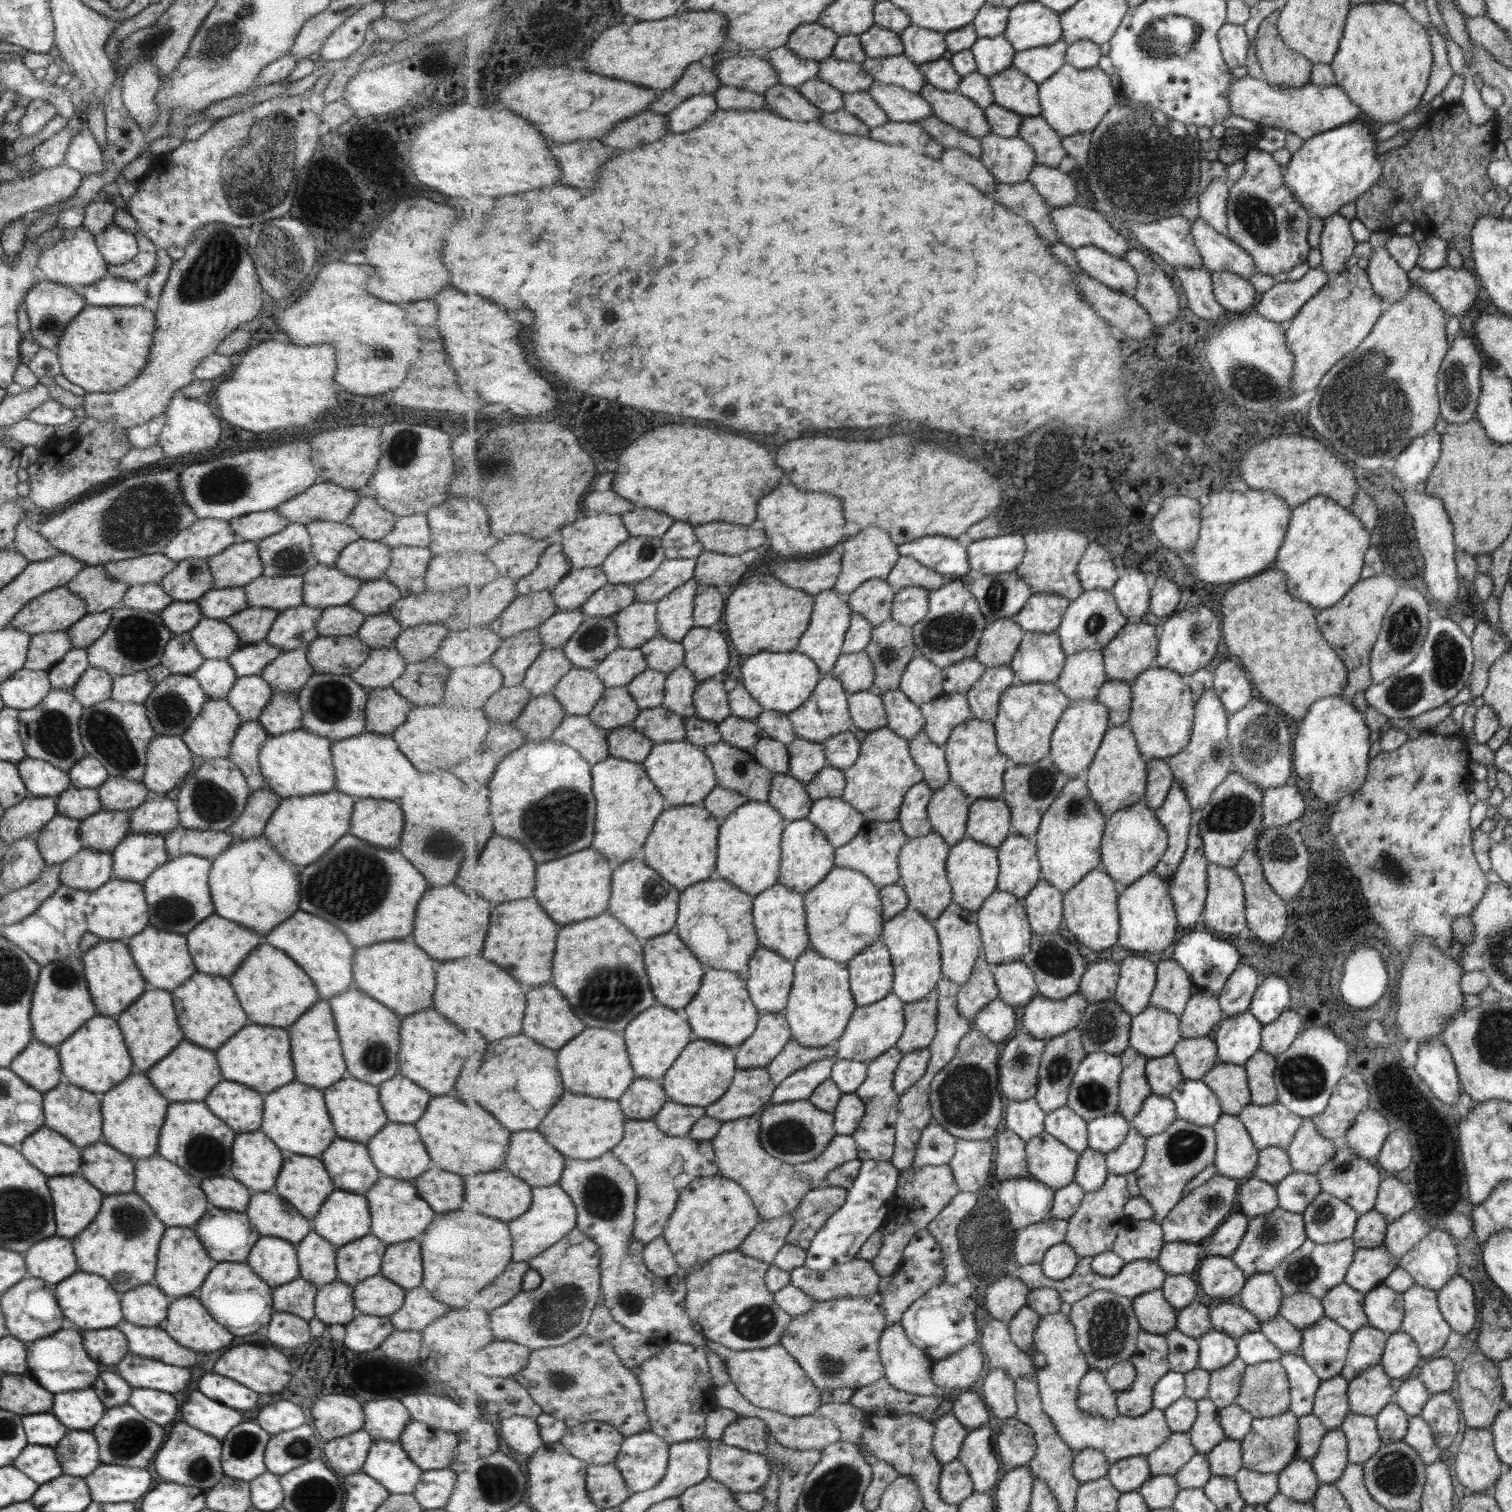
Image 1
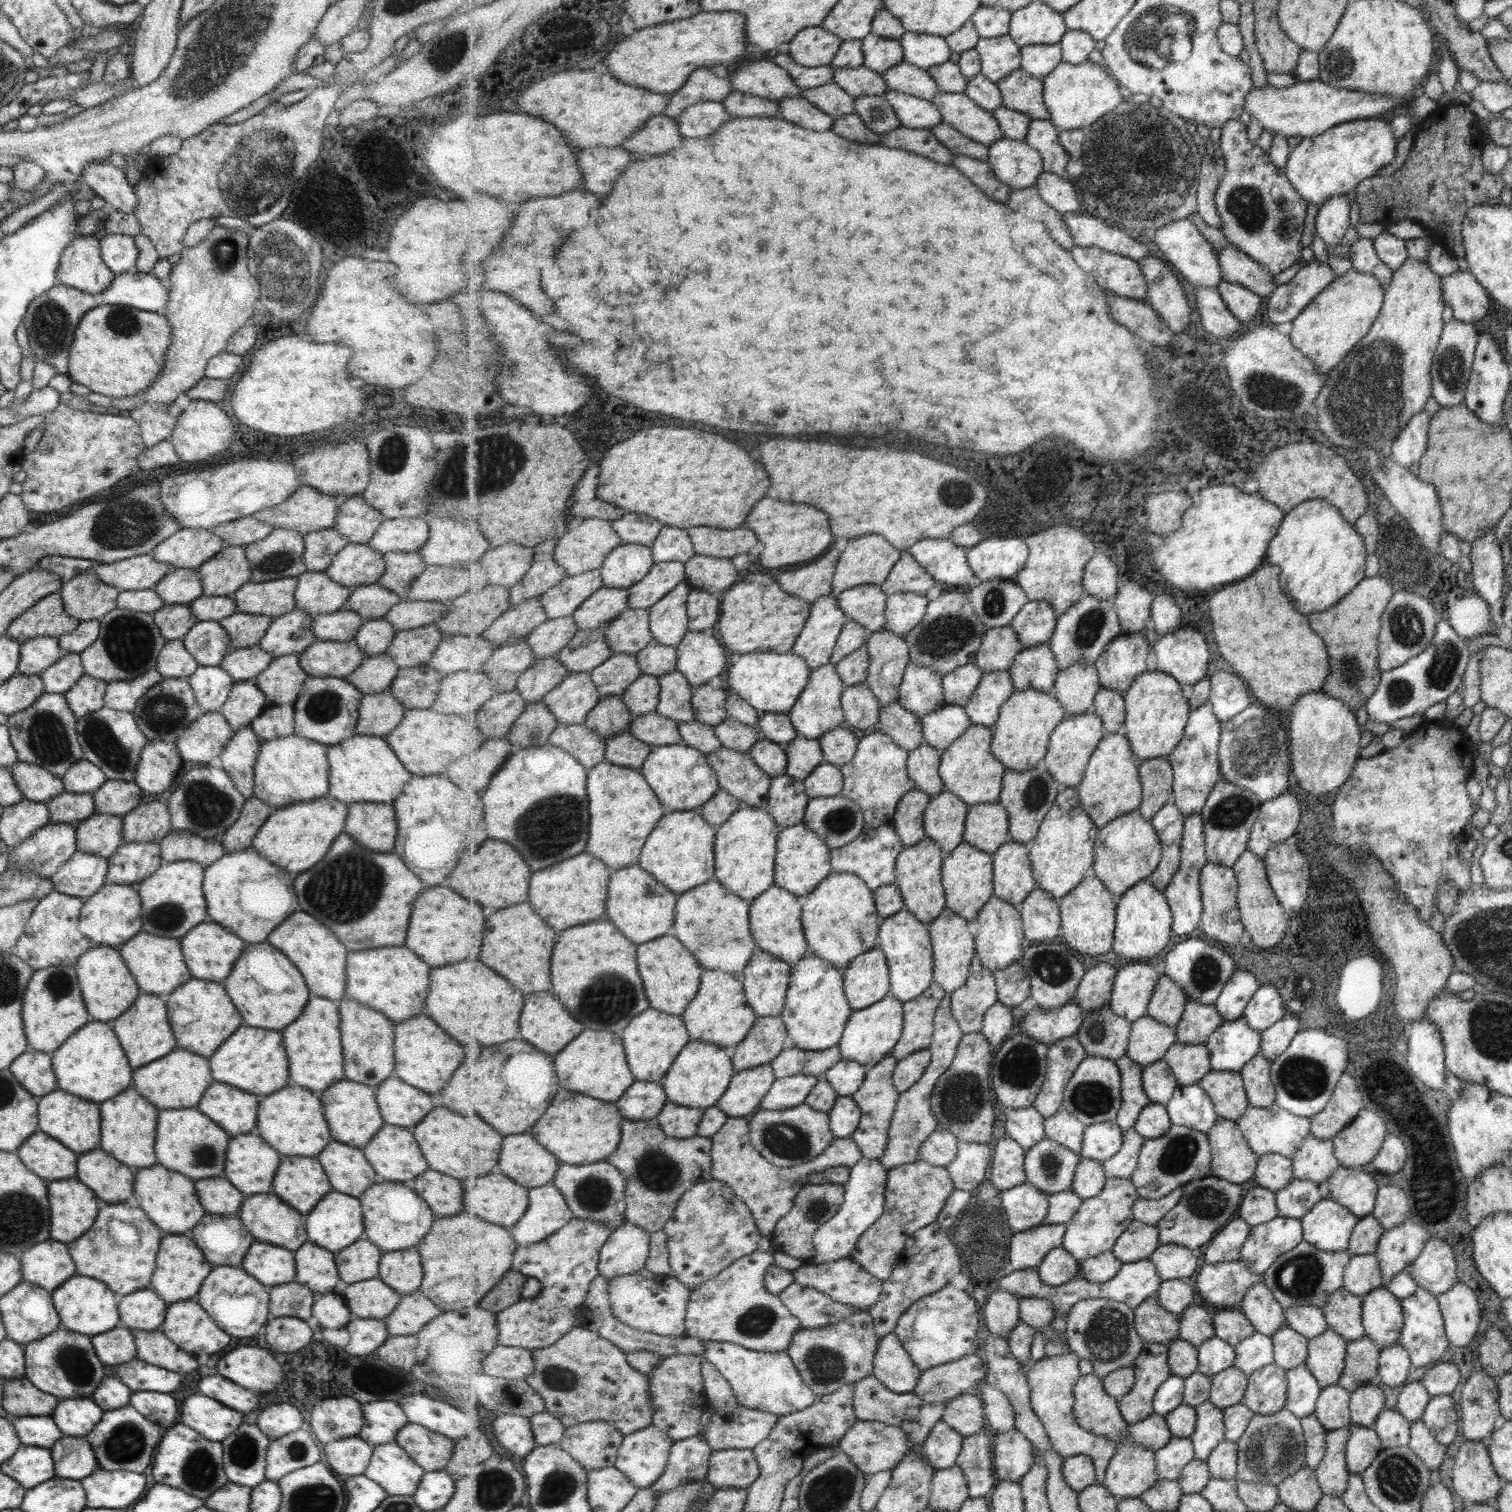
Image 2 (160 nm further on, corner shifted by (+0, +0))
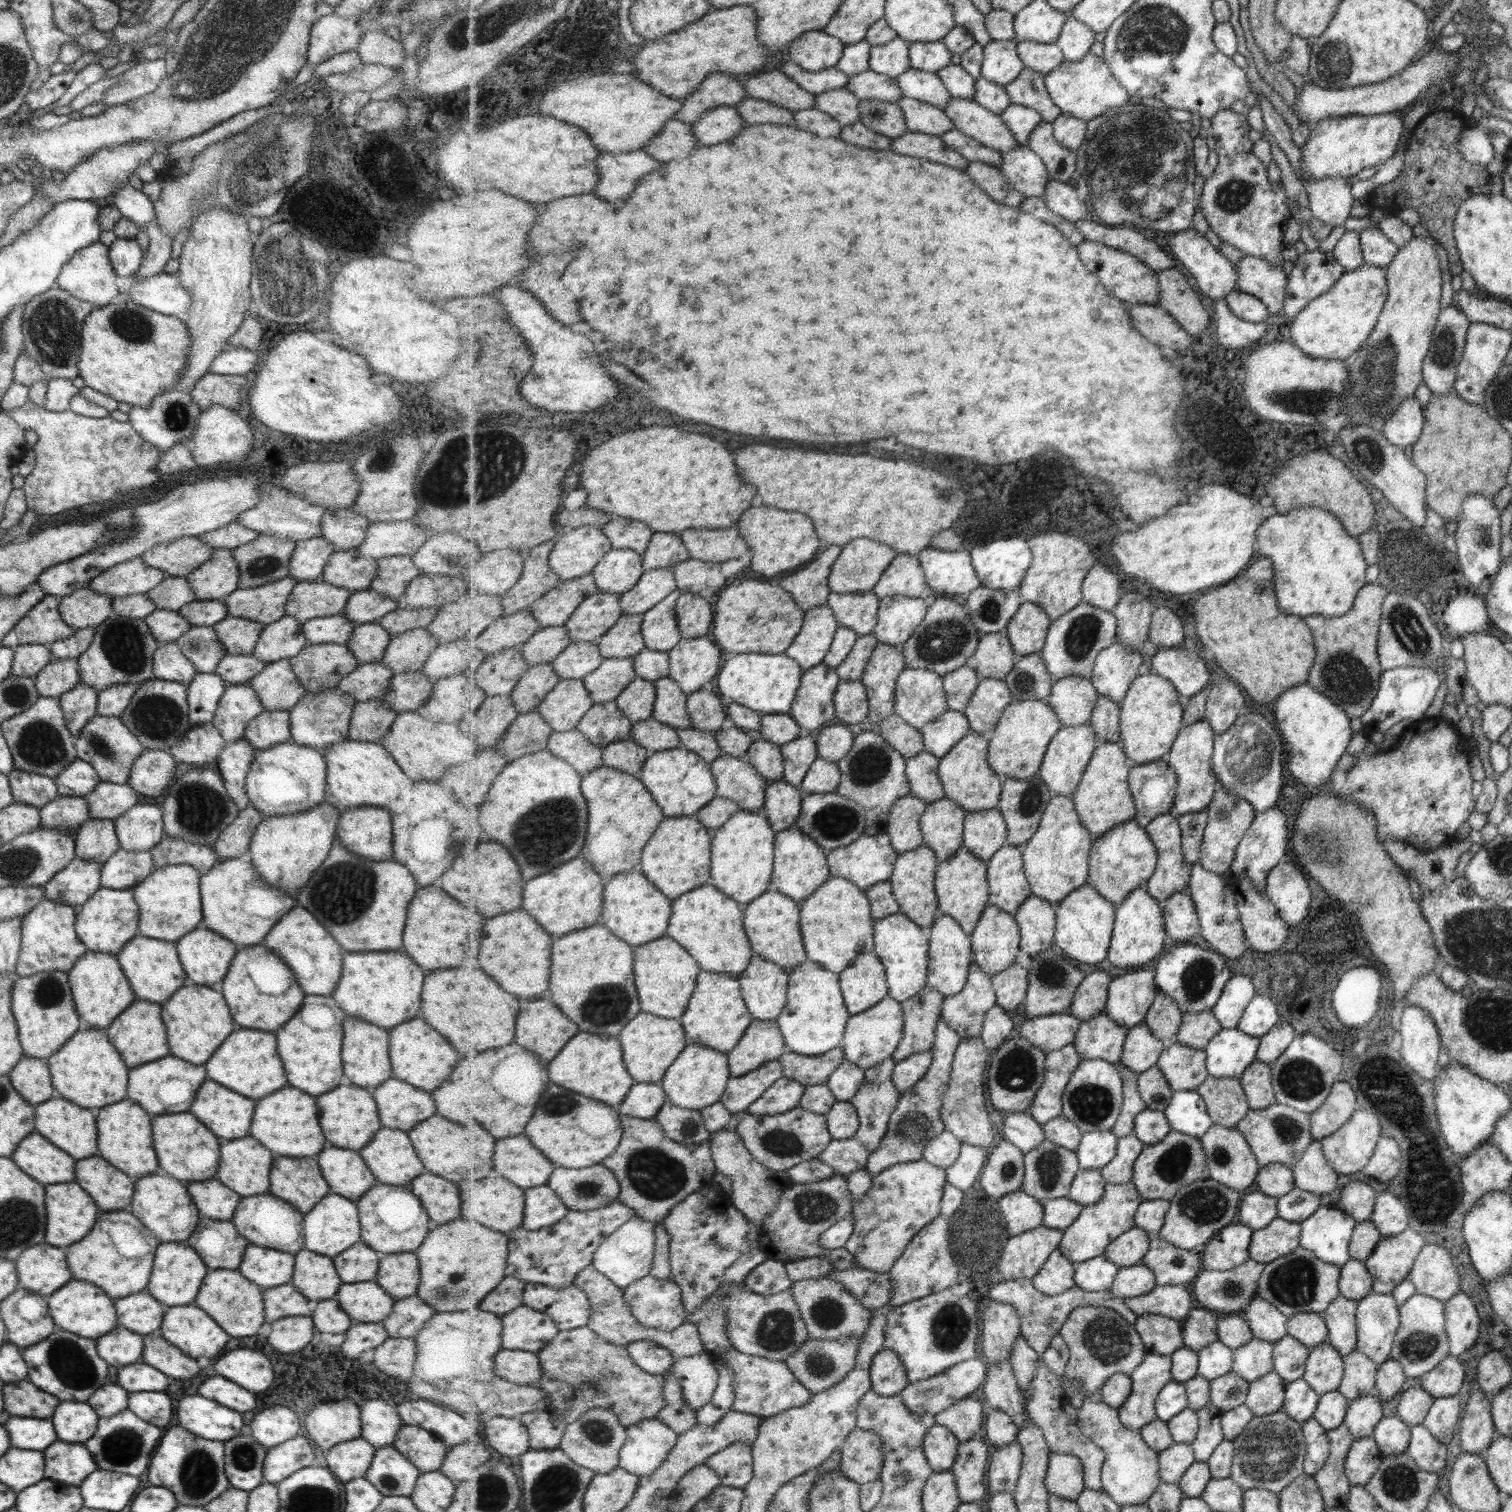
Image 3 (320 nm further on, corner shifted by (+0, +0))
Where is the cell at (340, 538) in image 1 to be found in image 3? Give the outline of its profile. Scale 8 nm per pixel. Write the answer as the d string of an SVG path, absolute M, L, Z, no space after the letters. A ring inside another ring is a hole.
M320 536L295 542L288 564L288 576L296 582L320 579L327 557L335 552Z

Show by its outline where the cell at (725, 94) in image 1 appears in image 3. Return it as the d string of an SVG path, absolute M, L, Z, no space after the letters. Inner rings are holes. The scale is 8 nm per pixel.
M747 96L736 108L747 124L795 124L794 111L763 99Z

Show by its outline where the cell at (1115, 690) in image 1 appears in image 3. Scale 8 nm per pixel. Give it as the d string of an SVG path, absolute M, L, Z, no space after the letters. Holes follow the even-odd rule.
M1100 695L1089 724L1096 731L1099 742L1118 743L1122 739L1120 714L1122 707L1109 697Z

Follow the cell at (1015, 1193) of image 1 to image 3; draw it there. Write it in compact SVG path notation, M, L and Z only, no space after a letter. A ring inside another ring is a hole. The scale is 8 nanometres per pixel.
M1023 1189L1003 1198L1003 1209L1011 1237L1044 1225L1044 1202Z

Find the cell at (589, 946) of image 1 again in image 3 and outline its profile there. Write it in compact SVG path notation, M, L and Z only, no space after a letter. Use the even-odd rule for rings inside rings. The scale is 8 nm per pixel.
M602 923L573 931L553 942L553 982L550 992L557 1006L561 1006L561 1011L573 1019L582 1031L595 1030L599 1035L618 1037L621 1028L641 1012L636 972L633 972L635 953L631 946ZM603 1024L613 1024L613 1030L601 1028Z

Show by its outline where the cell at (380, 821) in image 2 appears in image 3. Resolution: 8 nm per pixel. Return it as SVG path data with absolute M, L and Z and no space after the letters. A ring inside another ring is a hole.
M355 807L338 820L335 838L345 850L375 862L392 859L392 824L387 811Z

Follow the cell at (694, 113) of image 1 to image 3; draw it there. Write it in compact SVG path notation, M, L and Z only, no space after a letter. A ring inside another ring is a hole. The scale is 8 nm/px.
M720 105L702 114L693 124L693 128L697 134L697 140L703 146L713 146L739 136L739 132L746 125L747 122L736 107Z

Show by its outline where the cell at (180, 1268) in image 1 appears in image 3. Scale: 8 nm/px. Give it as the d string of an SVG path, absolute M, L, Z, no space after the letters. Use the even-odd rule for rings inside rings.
M159 1243L153 1252L151 1274L147 1282L147 1290L157 1302L166 1307L193 1305L201 1282L208 1269L195 1254L193 1248L185 1243Z

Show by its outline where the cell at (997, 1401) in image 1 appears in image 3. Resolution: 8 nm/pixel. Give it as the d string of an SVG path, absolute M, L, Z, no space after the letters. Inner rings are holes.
M989 1408L986 1415L986 1438L995 1447L1012 1445L1018 1442L1019 1428L1003 1410Z

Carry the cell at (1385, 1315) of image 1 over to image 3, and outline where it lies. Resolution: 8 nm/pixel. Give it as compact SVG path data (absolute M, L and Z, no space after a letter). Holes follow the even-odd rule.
M1373 1292L1356 1303L1355 1350L1377 1366L1388 1360L1392 1338L1399 1324L1397 1306L1390 1295Z

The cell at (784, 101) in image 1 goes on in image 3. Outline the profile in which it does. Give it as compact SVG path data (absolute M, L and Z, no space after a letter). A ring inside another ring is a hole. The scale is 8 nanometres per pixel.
M816 107L807 110L795 110L795 126L801 130L808 130L821 138L840 138L842 124L830 114L817 109Z

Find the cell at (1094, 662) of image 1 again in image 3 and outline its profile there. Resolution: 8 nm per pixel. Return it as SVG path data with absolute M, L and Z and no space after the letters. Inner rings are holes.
M1071 675L1054 683L1047 702L1056 710L1063 726L1081 726L1091 722L1100 695L1092 679Z

